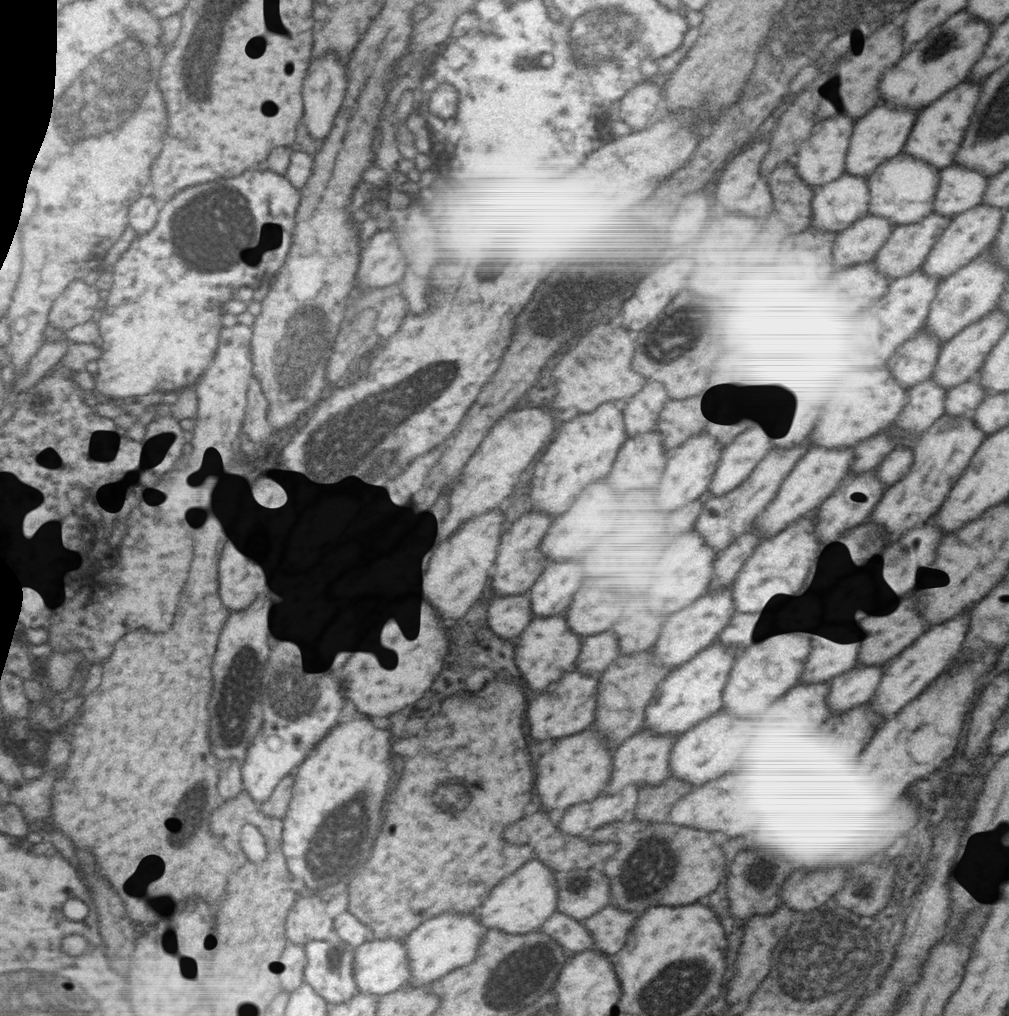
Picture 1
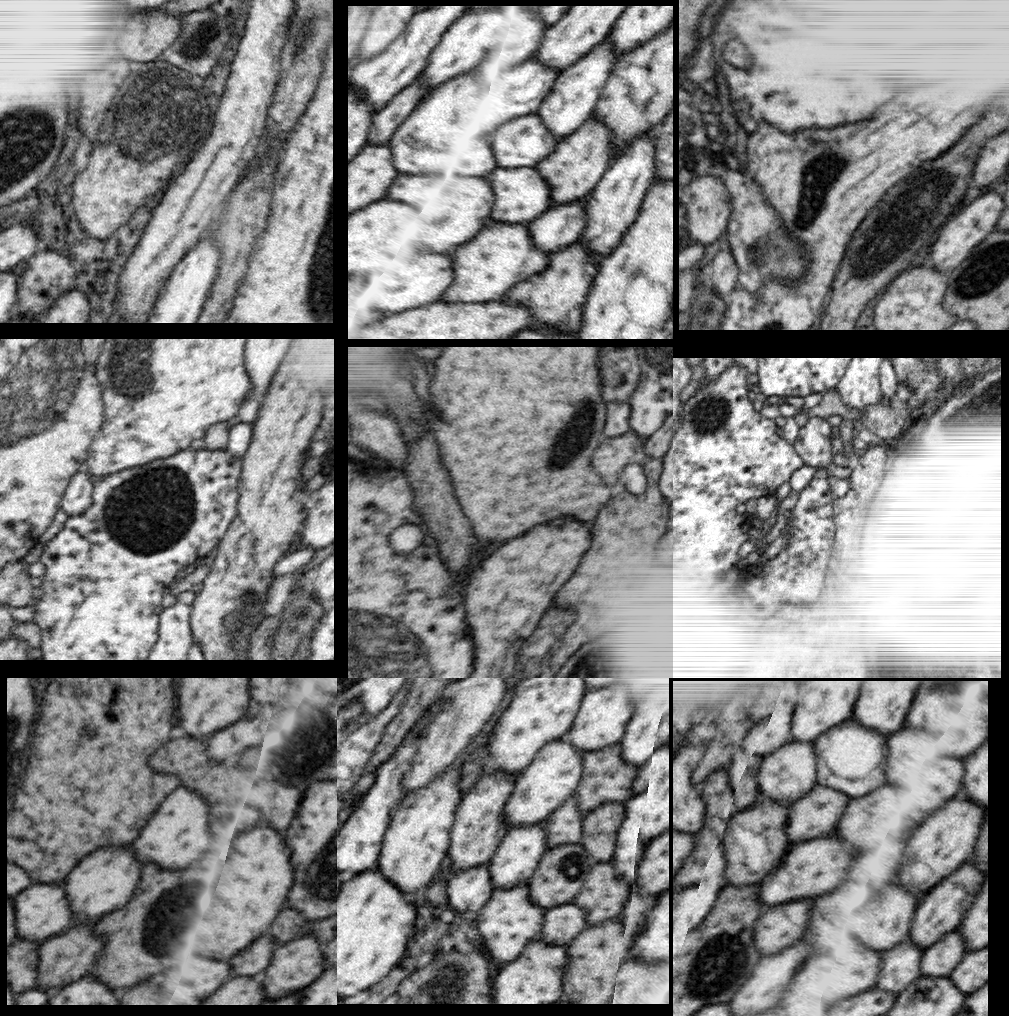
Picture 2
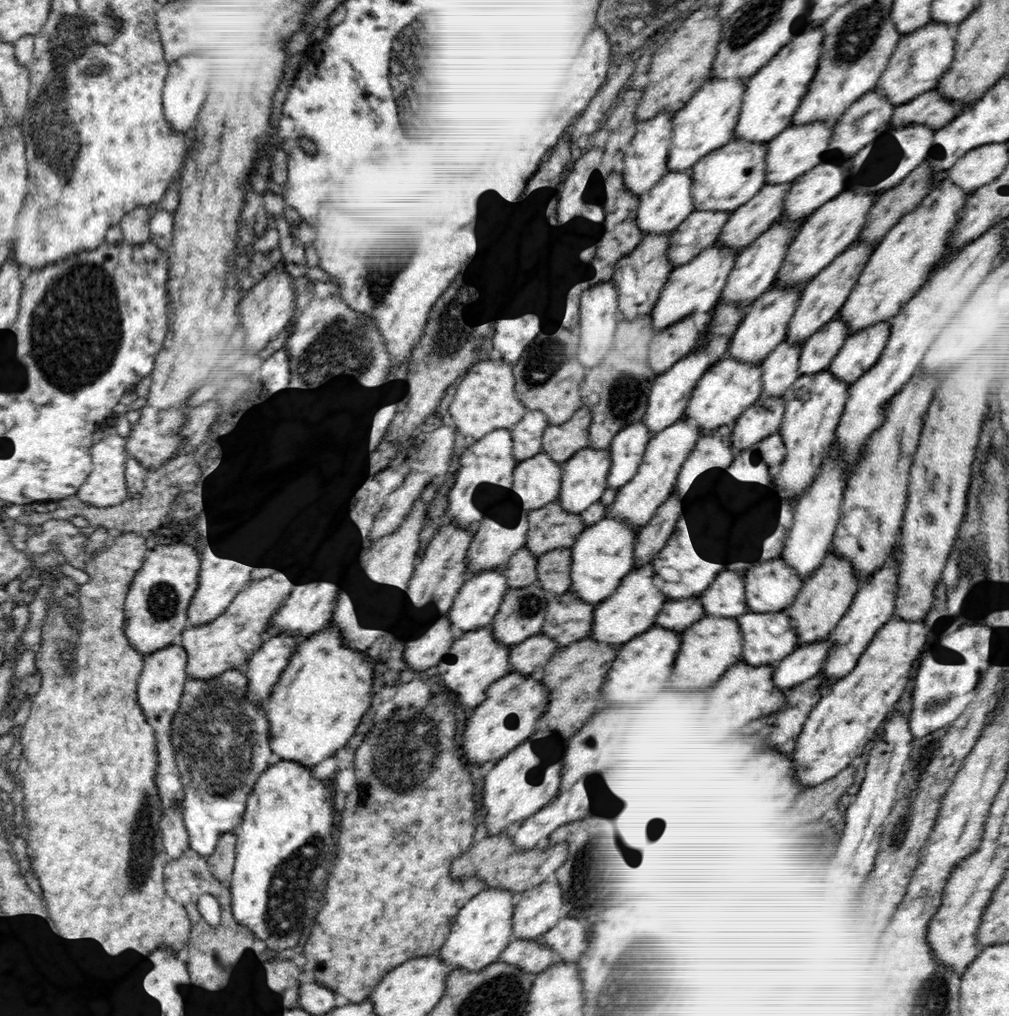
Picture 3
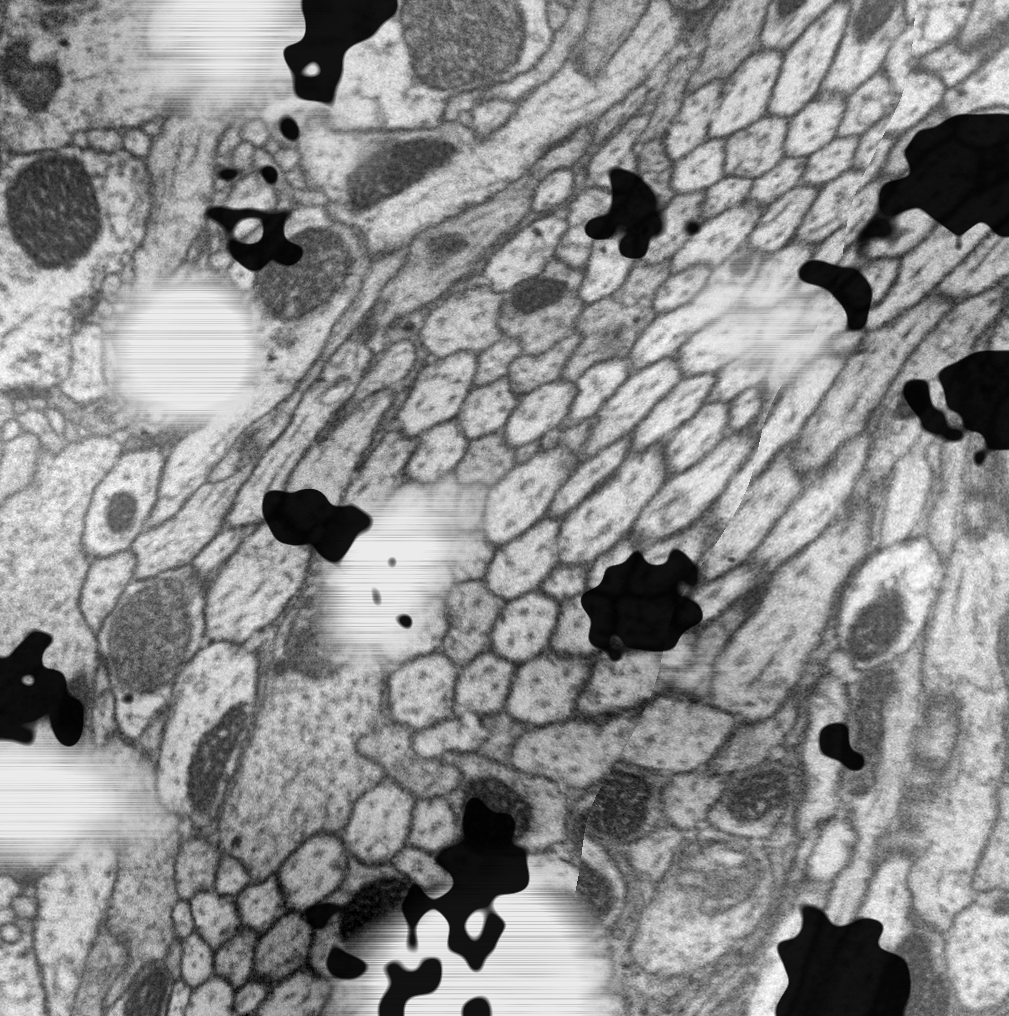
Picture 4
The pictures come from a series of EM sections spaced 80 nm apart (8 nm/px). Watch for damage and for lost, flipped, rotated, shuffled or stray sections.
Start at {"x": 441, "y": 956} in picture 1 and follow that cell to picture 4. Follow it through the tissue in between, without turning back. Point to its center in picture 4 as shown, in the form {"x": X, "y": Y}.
{"x": 317, "y": 868}

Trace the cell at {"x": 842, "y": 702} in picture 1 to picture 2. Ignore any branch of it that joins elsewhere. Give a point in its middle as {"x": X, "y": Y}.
{"x": 561, "y": 226}

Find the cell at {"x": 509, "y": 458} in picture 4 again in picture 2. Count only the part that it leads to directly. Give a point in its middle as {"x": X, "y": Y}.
{"x": 605, "y": 777}

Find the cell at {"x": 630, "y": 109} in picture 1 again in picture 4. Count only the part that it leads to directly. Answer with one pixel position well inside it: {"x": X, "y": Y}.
{"x": 488, "y": 116}

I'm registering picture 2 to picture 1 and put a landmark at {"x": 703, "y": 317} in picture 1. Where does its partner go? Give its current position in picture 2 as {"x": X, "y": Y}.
{"x": 1005, "y": 260}

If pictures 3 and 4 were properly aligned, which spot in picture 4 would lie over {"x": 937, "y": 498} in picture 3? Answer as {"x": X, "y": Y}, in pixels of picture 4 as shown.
{"x": 905, "y": 421}

